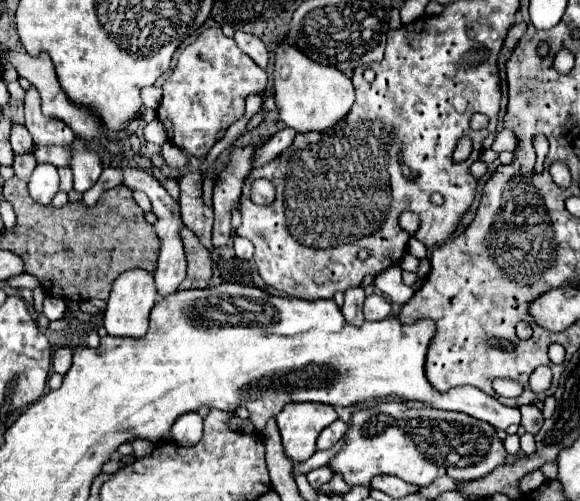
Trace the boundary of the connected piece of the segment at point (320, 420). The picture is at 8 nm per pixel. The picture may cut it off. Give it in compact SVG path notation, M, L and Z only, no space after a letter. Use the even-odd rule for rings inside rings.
M286 404L284 412L276 416L286 458L308 460L316 452L318 434L336 418L336 410L328 404Z

